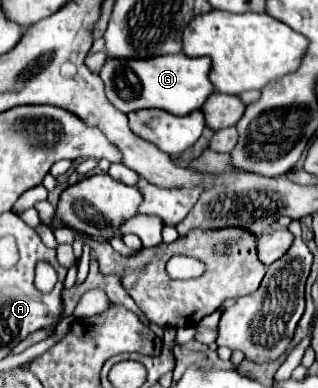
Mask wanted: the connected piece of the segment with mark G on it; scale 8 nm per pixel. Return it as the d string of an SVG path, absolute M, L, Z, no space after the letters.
M168 54L154 58L106 58L100 68L104 92L108 102L120 112L134 112L140 108L160 108L172 114L188 114L200 110L206 98L214 92L210 80L210 58L190 58L186 54Z

